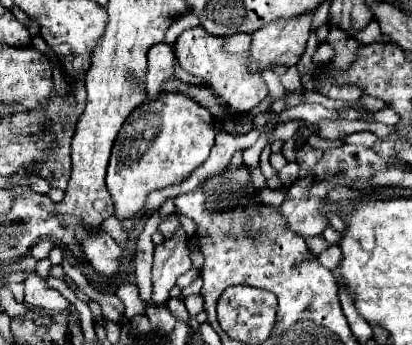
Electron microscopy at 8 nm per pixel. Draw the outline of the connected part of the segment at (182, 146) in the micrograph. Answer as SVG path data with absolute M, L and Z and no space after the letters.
M183 93L161 95L137 107L123 123L107 167L107 189L113 197L117 219L137 215L149 191L179 183L197 169L209 157L213 137L215 129L209 111Z

